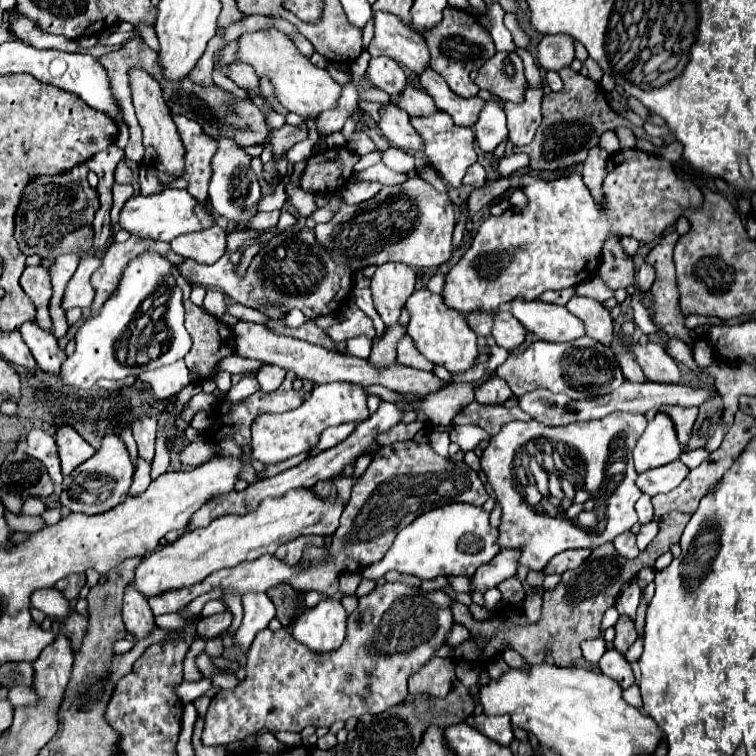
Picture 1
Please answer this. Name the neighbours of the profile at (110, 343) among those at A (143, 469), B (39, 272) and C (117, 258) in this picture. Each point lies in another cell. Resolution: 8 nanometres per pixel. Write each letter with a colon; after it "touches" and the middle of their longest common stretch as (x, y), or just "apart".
A: apart
B: apart
C: touches (126, 265)

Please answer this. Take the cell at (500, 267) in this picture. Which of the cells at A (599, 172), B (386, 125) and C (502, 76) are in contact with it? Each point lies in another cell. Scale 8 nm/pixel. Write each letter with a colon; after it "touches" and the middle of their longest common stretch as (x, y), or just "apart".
A: touches (602, 185)
B: apart
C: apart

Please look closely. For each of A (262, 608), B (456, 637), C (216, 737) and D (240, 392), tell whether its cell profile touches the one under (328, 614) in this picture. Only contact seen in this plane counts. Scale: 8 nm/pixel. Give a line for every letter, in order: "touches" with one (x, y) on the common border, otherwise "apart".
A: apart
B: apart
C: touches (320, 651)
D: apart

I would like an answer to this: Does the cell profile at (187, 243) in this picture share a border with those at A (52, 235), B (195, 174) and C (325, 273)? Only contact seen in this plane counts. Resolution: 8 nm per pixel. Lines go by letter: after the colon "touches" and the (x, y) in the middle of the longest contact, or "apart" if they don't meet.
A: apart
B: apart
C: touches (201, 262)

